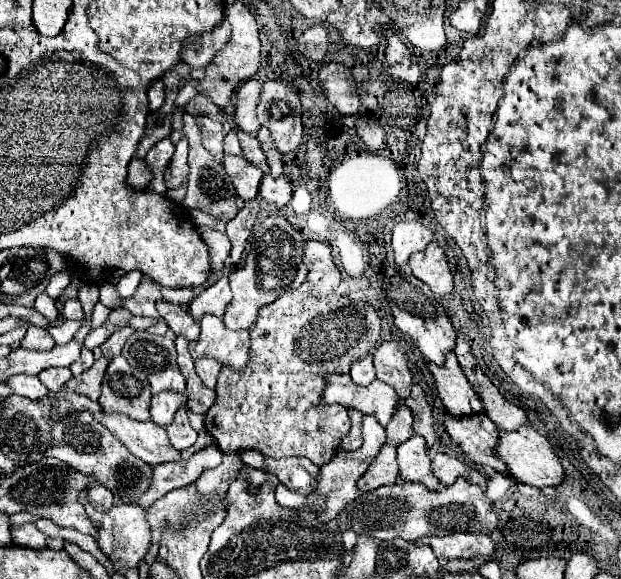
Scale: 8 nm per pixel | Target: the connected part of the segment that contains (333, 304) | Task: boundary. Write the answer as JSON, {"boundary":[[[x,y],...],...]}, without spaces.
{"boundary":[[[322,254],[314,270],[306,268],[306,278],[294,290],[280,296],[274,304],[266,306],[254,330],[250,332],[252,348],[250,362],[240,370],[232,372],[222,368],[216,384],[216,402],[204,416],[206,430],[216,440],[222,452],[240,452],[254,448],[272,458],[304,456],[316,466],[324,466],[336,454],[340,440],[350,430],[350,418],[344,406],[322,406],[320,394],[326,384],[326,374],[346,374],[354,360],[368,356],[370,348],[380,336],[380,314],[370,306],[370,282],[374,282],[374,272],[364,270],[364,286],[358,286],[358,272],[346,268],[348,256]]]}

